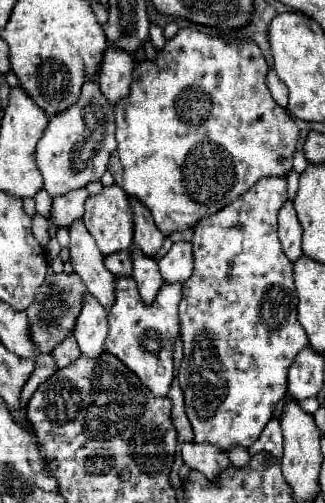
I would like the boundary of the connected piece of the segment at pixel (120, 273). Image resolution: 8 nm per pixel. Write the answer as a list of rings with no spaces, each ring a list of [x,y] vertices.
[[[120,250],[116,254],[110,254],[106,260],[104,260],[106,268],[118,276],[118,278],[128,278],[132,276],[132,252],[130,250]]]

